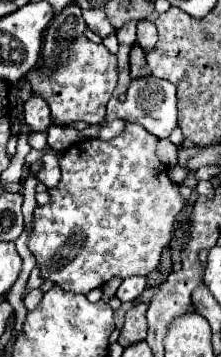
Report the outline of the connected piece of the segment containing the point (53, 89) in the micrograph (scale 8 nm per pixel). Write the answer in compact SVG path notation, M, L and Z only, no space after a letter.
M79 35L71 43L67 63L61 63L53 73L41 73L33 69L25 75L31 83L31 91L43 97L51 109L53 125L71 125L71 123L99 123L105 117L105 105L111 99L111 93L117 85L117 57L111 55L103 45L89 41L85 35Z

